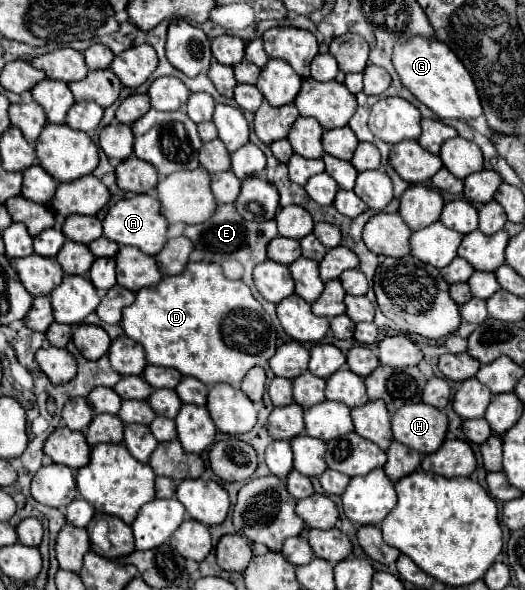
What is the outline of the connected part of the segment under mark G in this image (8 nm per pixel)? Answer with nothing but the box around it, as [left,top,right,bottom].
[393,38,483,120]

